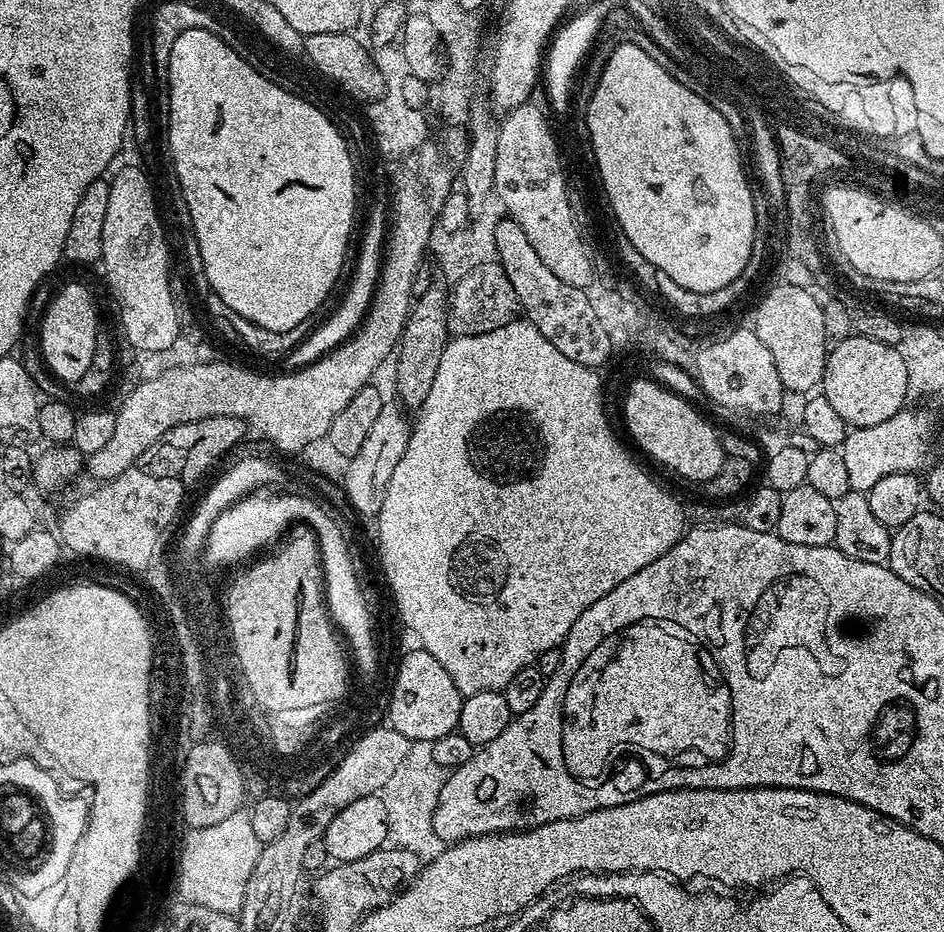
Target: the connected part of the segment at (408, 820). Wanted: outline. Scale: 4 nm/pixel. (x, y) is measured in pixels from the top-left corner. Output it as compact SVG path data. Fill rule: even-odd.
M413 741L409 745L406 757L402 758L389 781L378 793L386 807L387 847L415 849L433 839L433 814L447 777L447 769L434 760L429 741Z

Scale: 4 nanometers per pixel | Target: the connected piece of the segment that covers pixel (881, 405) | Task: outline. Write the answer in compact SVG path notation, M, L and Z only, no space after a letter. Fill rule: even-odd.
M851 334L828 353L824 367L822 395L834 411L852 428L878 426L886 418L894 418L907 401L906 364L896 346L874 342L859 334Z

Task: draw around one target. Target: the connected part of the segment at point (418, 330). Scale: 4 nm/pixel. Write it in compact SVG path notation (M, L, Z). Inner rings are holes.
M434 282L430 290L426 290L426 294L413 299L412 309L408 311L408 321L398 343L404 347L404 396L399 403L405 409L420 409L422 402L426 402L426 394L430 394L430 385L434 383L438 362L442 362L442 350L446 350L450 339L448 330L449 295L449 289L443 283Z

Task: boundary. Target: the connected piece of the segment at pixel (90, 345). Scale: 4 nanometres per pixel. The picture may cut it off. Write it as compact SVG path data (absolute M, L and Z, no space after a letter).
M68 284L48 304L44 317L40 320L40 352L48 363L48 368L60 380L74 382L86 374L90 366L90 358L94 358L95 338L102 328L100 316L96 313L96 300L92 292L84 284Z

